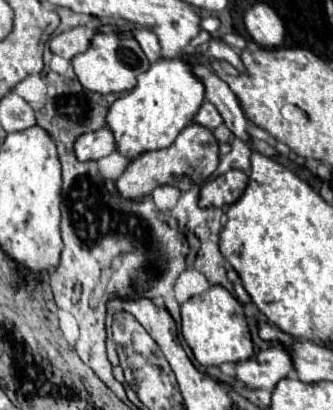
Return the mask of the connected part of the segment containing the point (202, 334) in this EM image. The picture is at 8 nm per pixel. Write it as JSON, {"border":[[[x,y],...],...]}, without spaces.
{"border":[[[210,286],[206,292],[192,296],[182,304],[182,336],[194,358],[202,366],[220,366],[222,362],[242,362],[254,352],[242,304],[222,286]]]}

